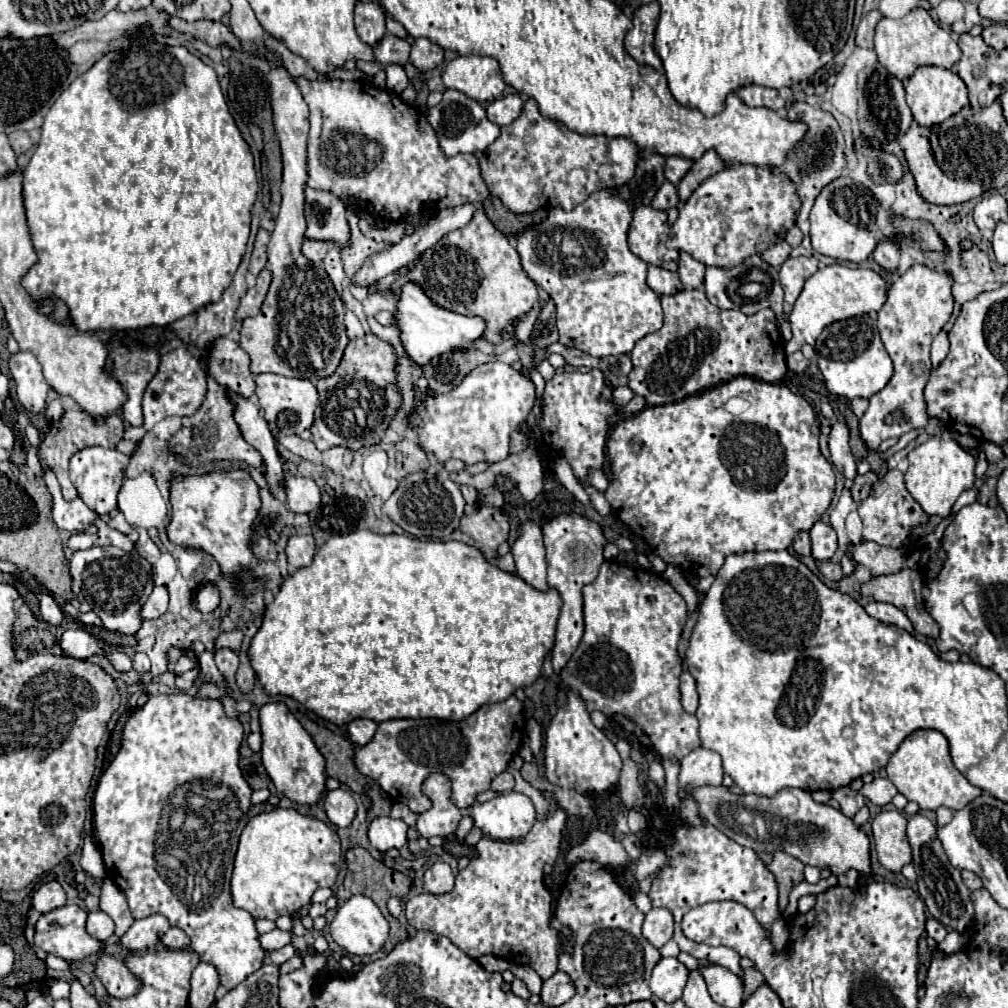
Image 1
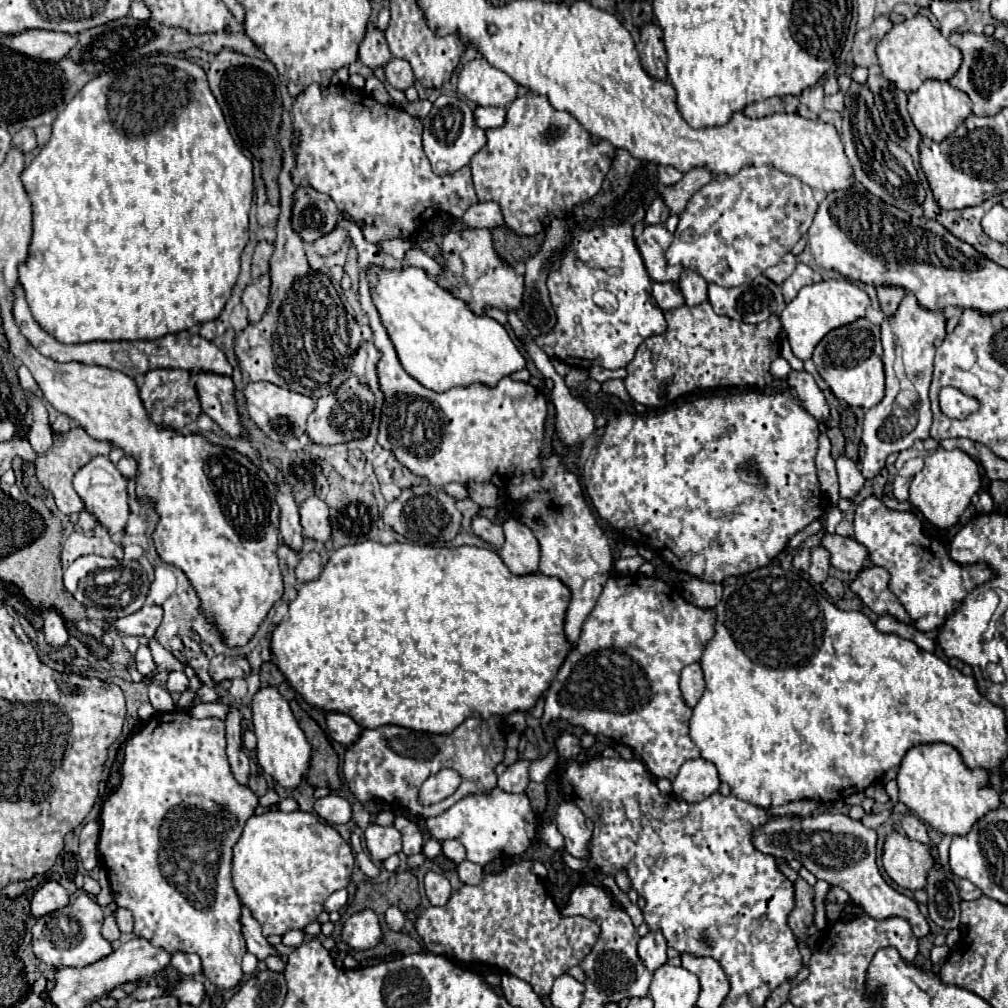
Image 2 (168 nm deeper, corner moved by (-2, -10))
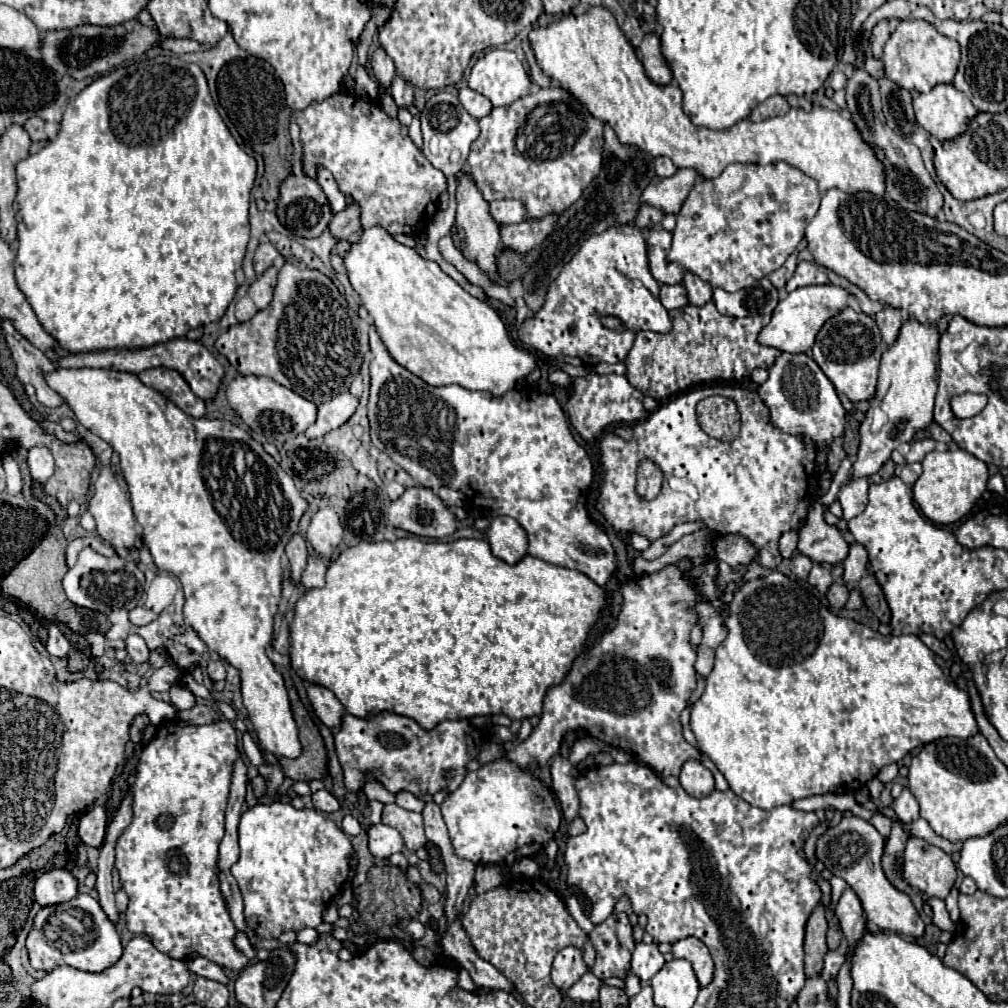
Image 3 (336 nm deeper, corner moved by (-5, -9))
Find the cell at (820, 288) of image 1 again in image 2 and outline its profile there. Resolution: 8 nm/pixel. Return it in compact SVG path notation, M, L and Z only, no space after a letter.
M847 278L839 280L821 280L817 284L805 286L799 290L797 298L787 304L787 308L781 314L781 326L787 332L787 340L791 344L793 354L799 360L811 360L811 354L815 346L821 342L825 334L829 334L835 328L841 328L845 324L855 322L857 318L863 318L867 308L871 306L871 300L863 288L853 284Z

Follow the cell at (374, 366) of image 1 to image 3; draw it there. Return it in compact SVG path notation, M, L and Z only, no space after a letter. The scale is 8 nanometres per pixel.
M342 393L338 397L334 397L328 403L318 405L318 419L306 429L306 437L308 439L316 439L316 437L324 437L328 431L340 427L342 423L346 423L352 413L358 407L358 399L350 393Z

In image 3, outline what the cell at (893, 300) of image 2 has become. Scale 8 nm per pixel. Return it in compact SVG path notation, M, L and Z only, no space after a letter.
M884 307L884 311L876 313L876 323L880 327L880 333L882 333L882 339L886 345L892 345L898 337L898 331L902 327L902 311L898 309L892 309L892 307Z

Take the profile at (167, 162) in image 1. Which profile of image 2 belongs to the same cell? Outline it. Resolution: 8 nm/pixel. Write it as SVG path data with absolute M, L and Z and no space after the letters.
M157 54L125 66L121 74L105 72L89 80L65 110L53 122L49 142L35 156L31 166L21 174L23 186L33 204L33 240L29 258L19 266L19 282L25 290L27 304L33 318L43 330L63 344L95 342L95 340L155 340L165 334L189 330L191 324L215 320L239 276L239 260L245 244L249 242L249 208L253 202L253 166L235 144L225 124L223 112L209 90L207 74L199 64L171 54Z

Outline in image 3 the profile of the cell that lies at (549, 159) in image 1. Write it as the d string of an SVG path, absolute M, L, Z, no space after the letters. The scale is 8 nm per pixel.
M562 87L538 89L536 93L530 93L508 107L494 107L478 121L478 125L480 135L470 145L468 153L468 169L472 165L472 175L478 189L486 201L508 197L524 201L530 219L566 211L574 201L578 201L582 189L598 175L598 169L602 167L602 121Z

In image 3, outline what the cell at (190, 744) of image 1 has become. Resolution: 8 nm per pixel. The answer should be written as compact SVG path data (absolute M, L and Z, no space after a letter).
M174 721L158 725L154 741L150 741L138 761L138 777L132 787L134 821L122 833L116 845L116 867L122 887L128 893L128 909L124 913L126 927L134 933L146 933L154 939L154 947L172 957L190 961L206 957L226 969L242 969L248 959L234 947L236 927L226 909L218 881L218 843L224 837L224 809L230 795L232 767L240 757L238 739L232 723L218 721L210 725L174 725Z

